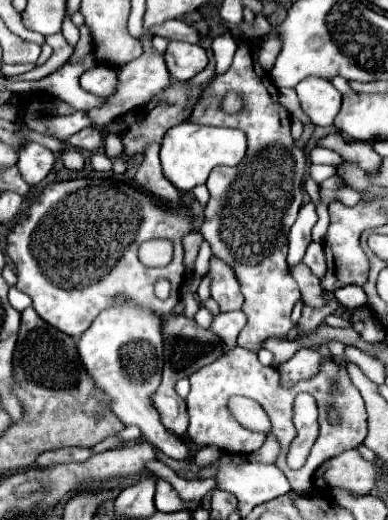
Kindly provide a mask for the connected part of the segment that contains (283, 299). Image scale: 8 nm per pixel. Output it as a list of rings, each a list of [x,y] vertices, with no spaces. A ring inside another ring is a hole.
[[[241,44],[235,52],[231,68],[225,74],[213,78],[205,98],[201,100],[201,104],[195,106],[195,110],[189,116],[189,120],[193,124],[237,128],[237,130],[243,130],[245,136],[247,136],[249,148],[247,148],[247,154],[245,154],[243,162],[237,168],[219,166],[207,178],[207,188],[209,188],[211,200],[205,208],[205,220],[203,220],[199,232],[209,242],[213,254],[217,258],[221,258],[223,262],[227,262],[235,270],[235,276],[239,278],[241,292],[245,296],[243,312],[247,316],[247,324],[239,332],[237,346],[241,346],[245,350],[253,350],[253,352],[259,352],[263,348],[261,342],[265,342],[265,338],[285,338],[287,332],[293,328],[291,310],[293,310],[295,302],[299,300],[301,292],[299,292],[297,282],[293,280],[293,276],[289,272],[289,266],[287,266],[285,258],[287,258],[289,228],[293,226],[293,222],[297,218],[297,210],[303,202],[301,182],[303,182],[303,174],[305,174],[305,152],[295,148],[293,138],[291,138],[291,130],[289,130],[291,116],[281,106],[279,92],[277,92],[275,84],[265,78],[263,68],[257,62],[257,52],[259,50],[255,50],[253,44]],[[227,88],[235,88],[239,94],[243,94],[245,108],[237,116],[227,116],[217,108],[217,104],[219,104],[221,96],[227,92]]]

